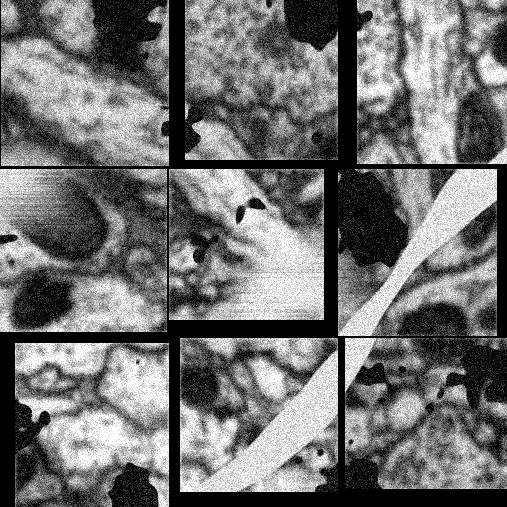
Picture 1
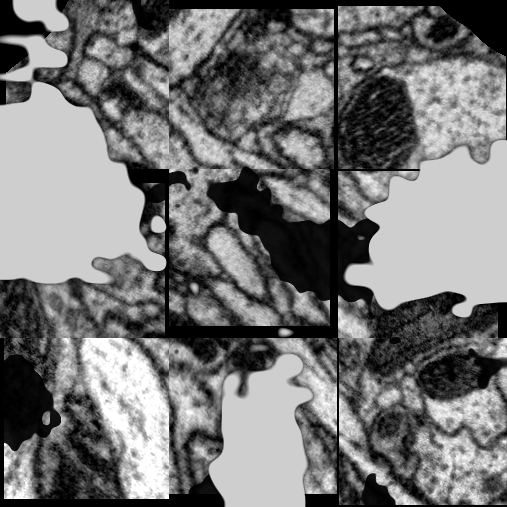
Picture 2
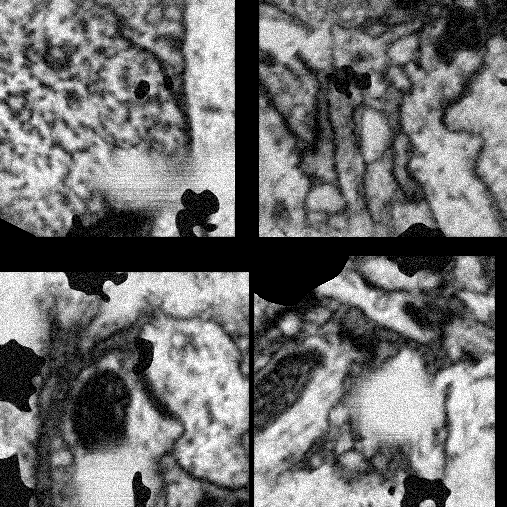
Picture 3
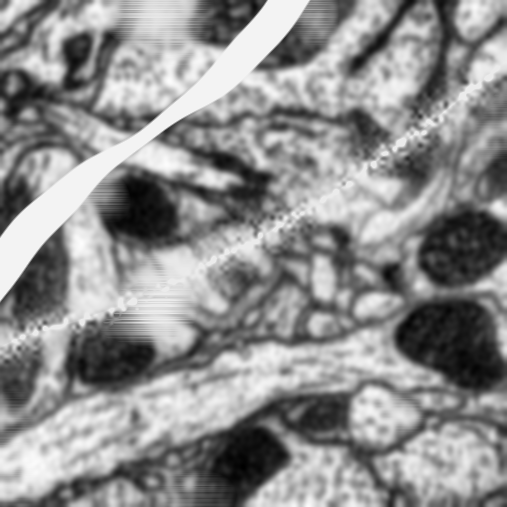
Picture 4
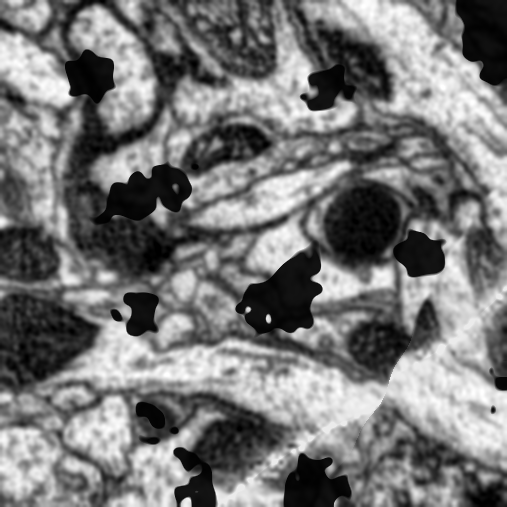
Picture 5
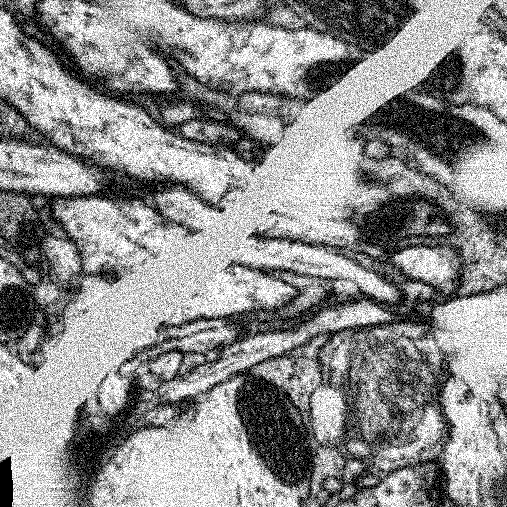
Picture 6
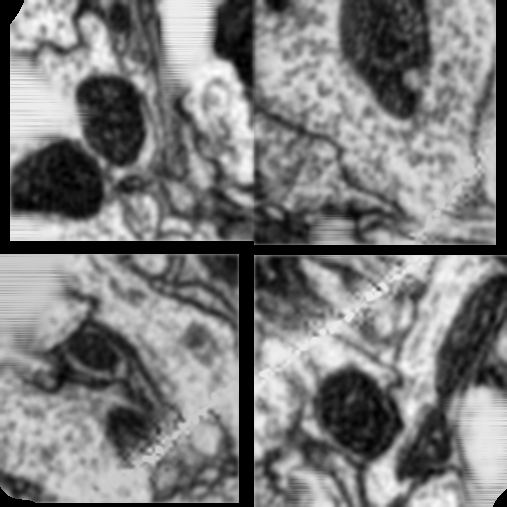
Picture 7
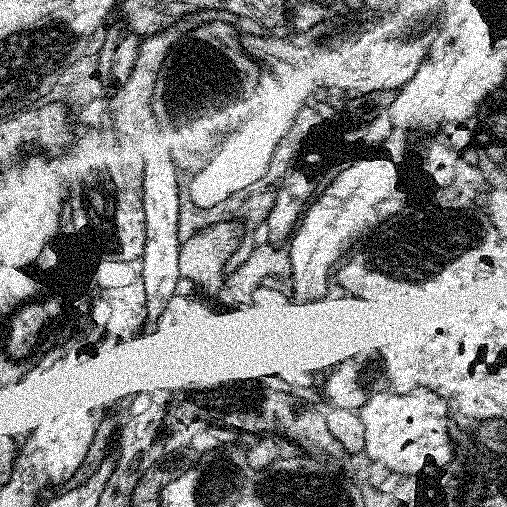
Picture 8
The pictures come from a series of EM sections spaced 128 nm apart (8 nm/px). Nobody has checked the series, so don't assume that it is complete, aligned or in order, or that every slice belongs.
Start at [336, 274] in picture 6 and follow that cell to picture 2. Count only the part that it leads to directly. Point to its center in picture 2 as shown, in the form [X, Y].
[240, 268]

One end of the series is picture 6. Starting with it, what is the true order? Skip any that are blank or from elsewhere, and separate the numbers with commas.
6, 2, 8, 5, 4, 7, 1, 3

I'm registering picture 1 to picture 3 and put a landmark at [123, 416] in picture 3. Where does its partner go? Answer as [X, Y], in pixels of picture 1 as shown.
[50, 242]

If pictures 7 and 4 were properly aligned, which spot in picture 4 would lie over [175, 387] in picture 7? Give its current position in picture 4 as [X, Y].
[234, 414]

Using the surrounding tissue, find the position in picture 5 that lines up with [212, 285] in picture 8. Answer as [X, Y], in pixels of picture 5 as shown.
[172, 276]

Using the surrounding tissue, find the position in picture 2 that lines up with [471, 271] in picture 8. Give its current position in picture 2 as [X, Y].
[432, 96]

